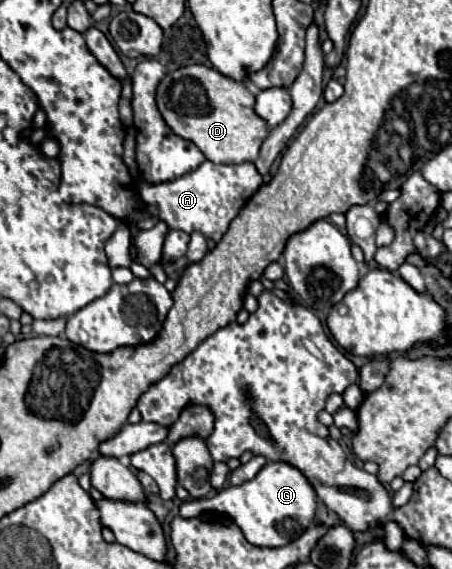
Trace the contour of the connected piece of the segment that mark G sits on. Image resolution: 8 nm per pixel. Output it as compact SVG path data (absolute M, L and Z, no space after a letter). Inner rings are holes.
M269 462L253 480L241 486L223 488L215 498L184 501L179 508L179 516L195 518L205 511L221 512L233 518L233 522L243 530L247 542L253 546L277 548L293 542L305 532L305 528L315 518L315 508L315 490L307 478L285 462Z

